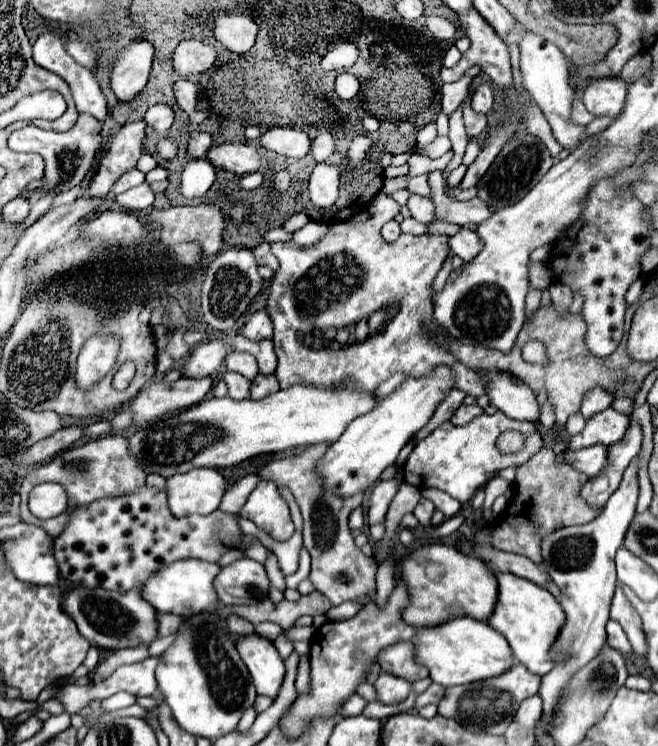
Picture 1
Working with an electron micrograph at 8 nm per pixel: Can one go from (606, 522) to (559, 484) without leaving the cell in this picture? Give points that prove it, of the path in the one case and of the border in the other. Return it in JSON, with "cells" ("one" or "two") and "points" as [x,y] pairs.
{"cells":"two","points":[[541,565],[540,544],[543,537],[569,525],[590,523],[602,513],[601,509]]}

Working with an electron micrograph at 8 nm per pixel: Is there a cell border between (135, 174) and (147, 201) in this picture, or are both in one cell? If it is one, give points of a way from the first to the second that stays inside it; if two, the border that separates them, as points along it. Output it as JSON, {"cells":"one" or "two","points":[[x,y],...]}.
{"cells":"two","points":[[113,197],[120,195],[121,193],[124,193],[125,191],[132,189],[133,187],[137,187],[137,185],[142,185],[144,182],[146,182]]}

